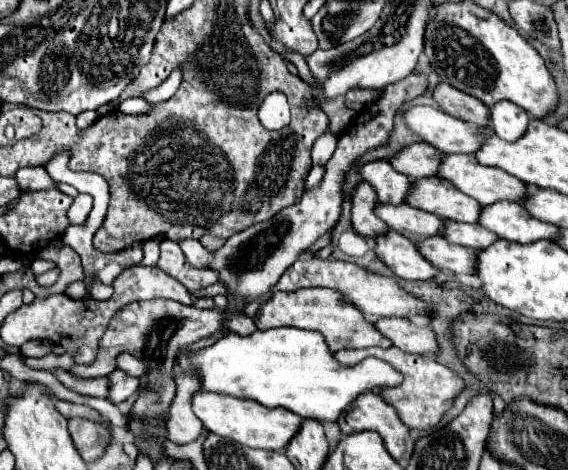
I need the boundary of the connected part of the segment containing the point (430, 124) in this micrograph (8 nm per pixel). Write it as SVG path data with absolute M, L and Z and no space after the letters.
M412 107L404 115L408 127L426 143L442 153L476 153L484 145L484 135L472 127L434 107Z

